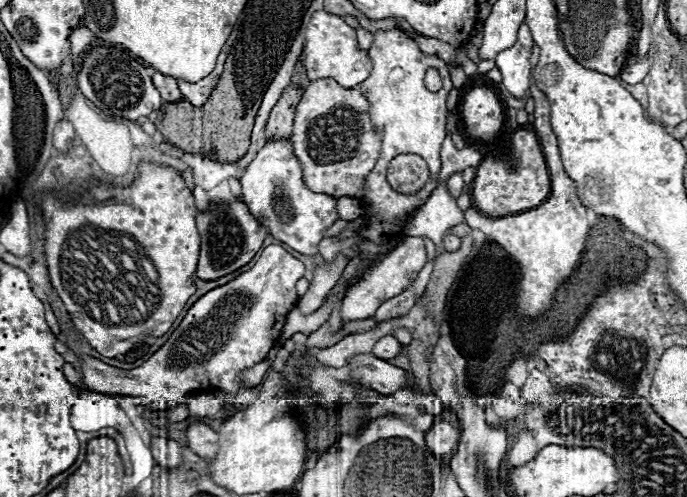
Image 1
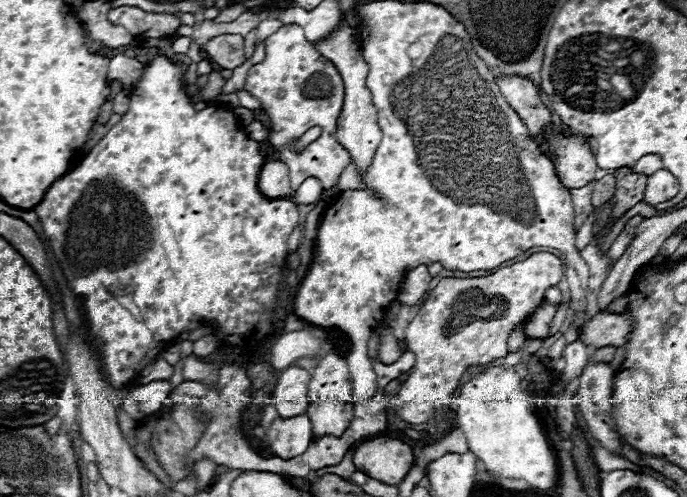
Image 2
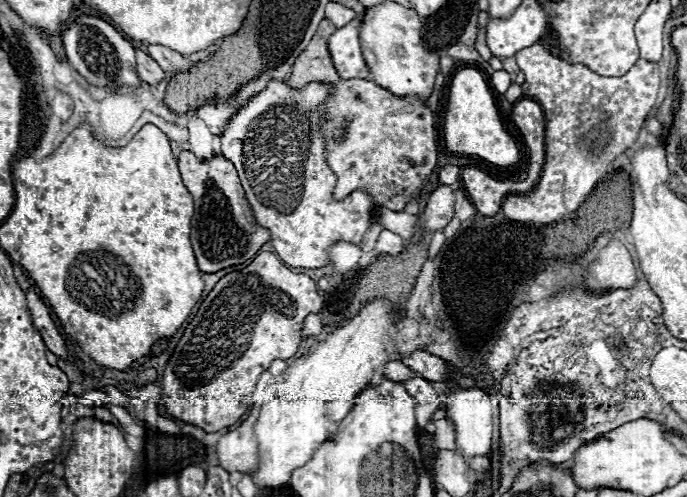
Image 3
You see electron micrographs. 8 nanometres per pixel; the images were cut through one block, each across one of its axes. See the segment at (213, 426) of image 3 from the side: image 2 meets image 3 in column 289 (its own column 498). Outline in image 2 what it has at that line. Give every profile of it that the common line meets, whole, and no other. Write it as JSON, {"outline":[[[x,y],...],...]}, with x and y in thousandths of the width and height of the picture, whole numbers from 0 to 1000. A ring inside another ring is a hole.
{"outline":[[[780,507],[780,511],[771,511],[771,515],[769,515],[766,523],[760,523],[760,527],[748,527],[745,535],[722,539],[719,547],[713,547],[713,555],[699,555],[699,559],[643,559],[643,563],[638,567],[638,575],[623,588],[620,612],[614,612],[611,628],[606,632],[606,640],[603,640],[603,644],[594,652],[594,660],[591,660],[591,680],[588,680],[588,688],[591,688],[594,704],[600,704],[600,708],[606,712],[606,732],[603,732],[603,740],[600,740],[600,753],[594,757],[594,765],[585,773],[585,781],[582,781],[582,789],[579,789],[576,837],[579,837],[582,845],[594,849],[594,853],[623,853],[623,849],[629,849],[629,845],[635,841],[635,837],[629,837],[629,833],[632,833],[635,825],[640,825],[640,821],[661,797],[661,789],[670,781],[670,765],[672,765],[672,757],[675,757],[675,748],[678,748],[681,740],[687,740],[687,736],[707,736],[707,732],[713,732],[716,724],[734,720],[734,716],[742,712],[742,708],[739,708],[739,676],[745,672],[745,664],[748,664],[754,652],[760,652],[766,640],[771,640],[771,636],[780,628],[780,620],[792,608],[792,588],[795,588],[798,579],[809,575],[809,571],[818,563],[818,555],[821,555],[821,527],[818,527],[815,519],[809,519],[809,515],[801,511],[801,507]]]}

